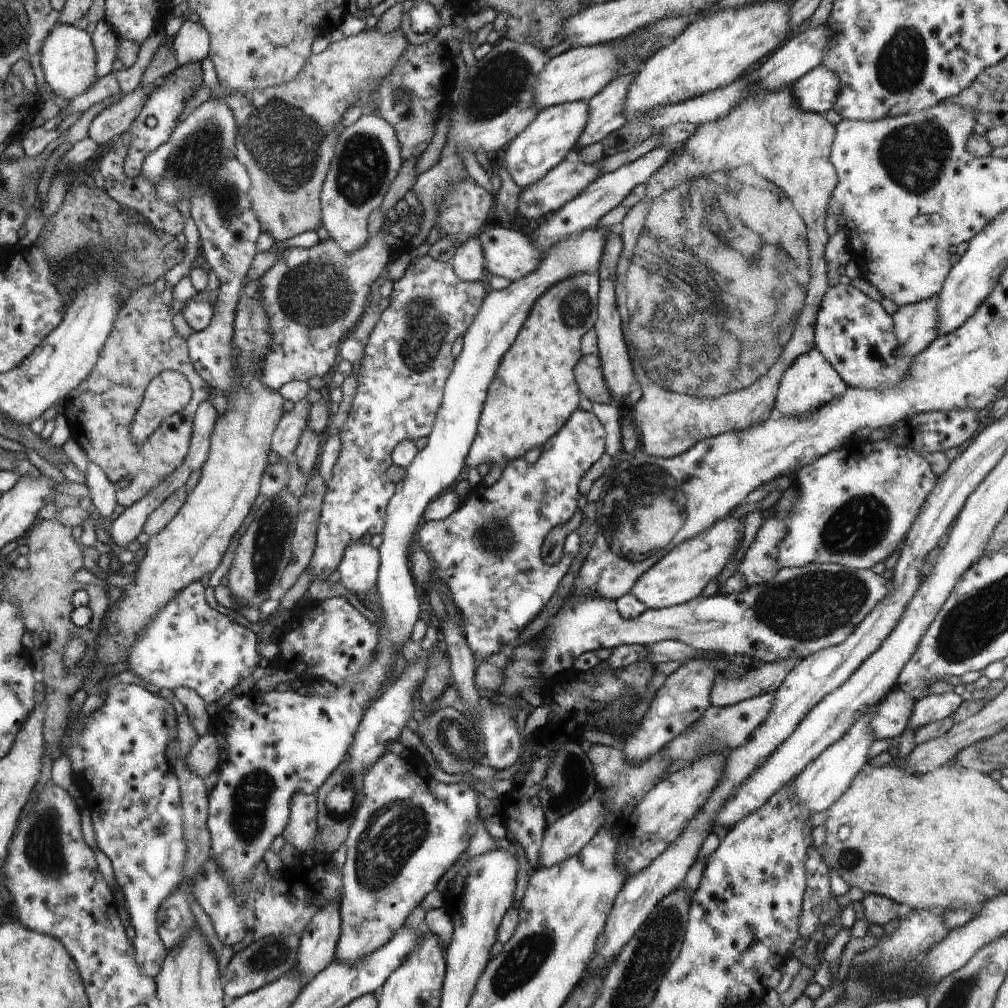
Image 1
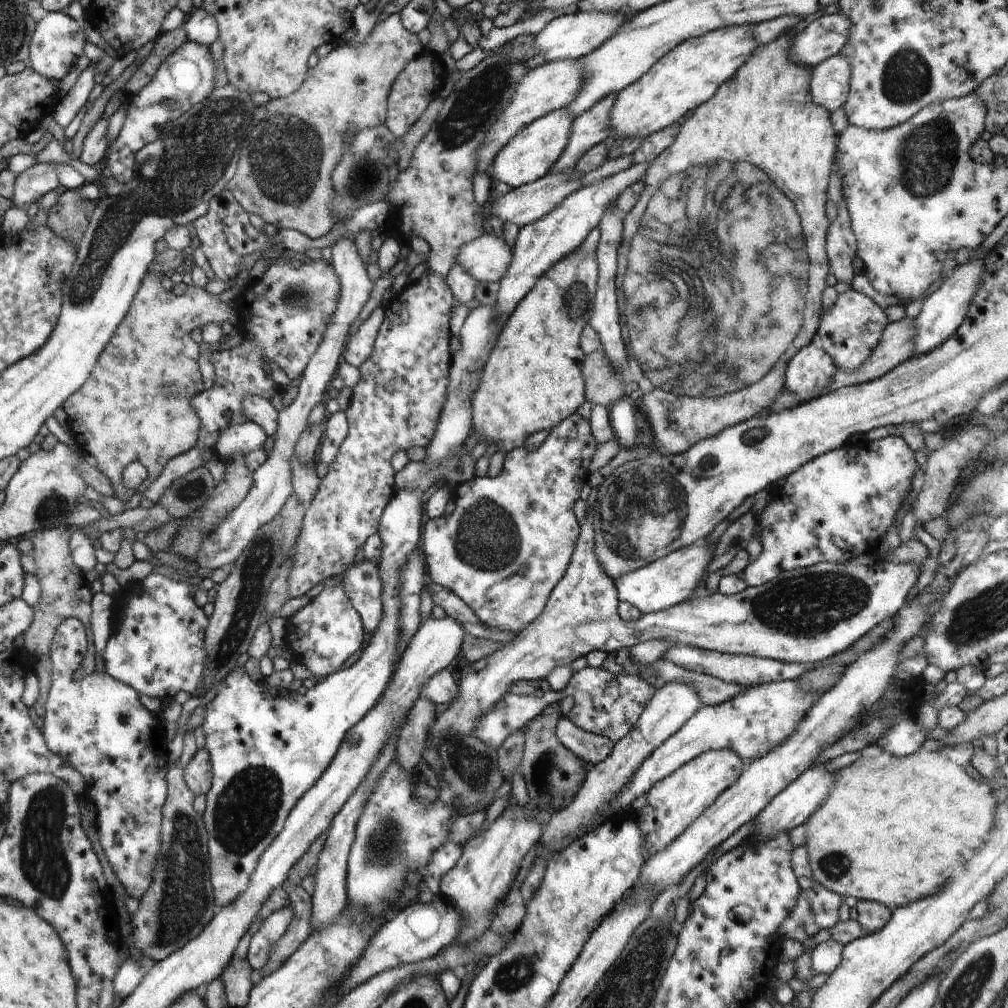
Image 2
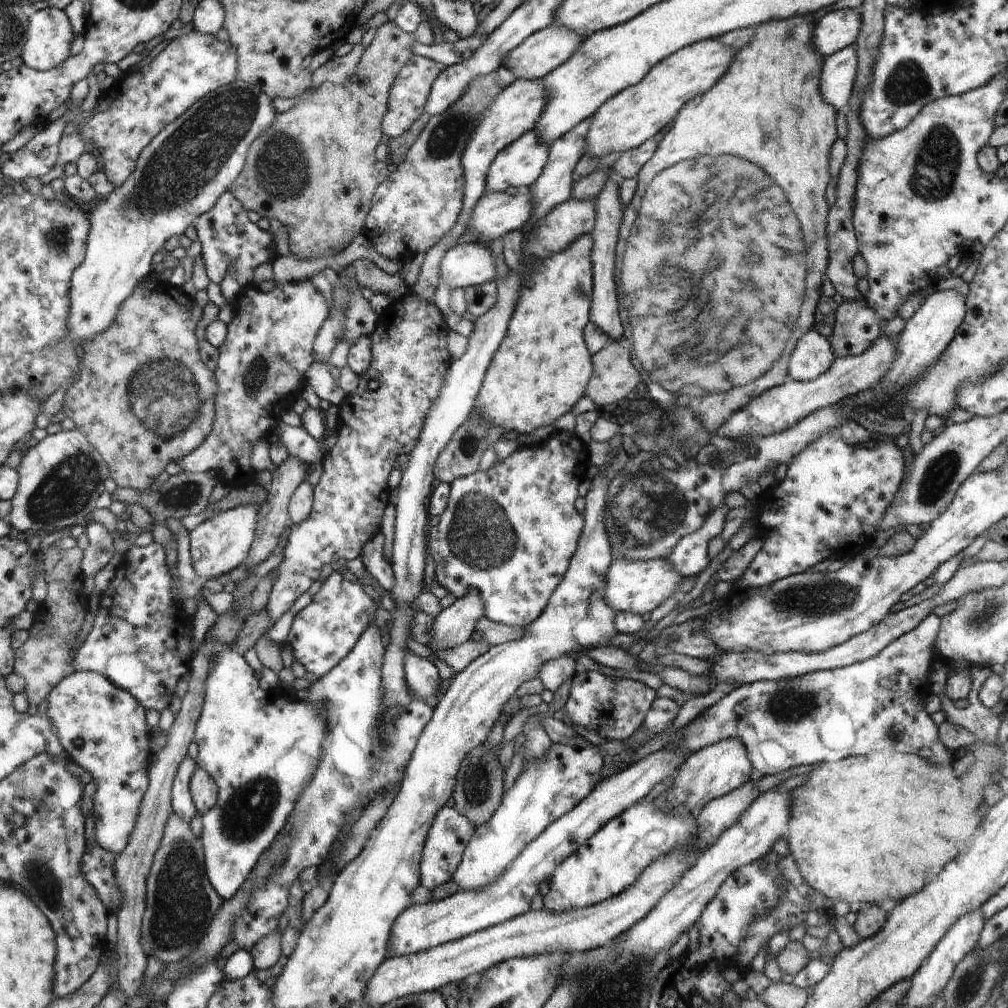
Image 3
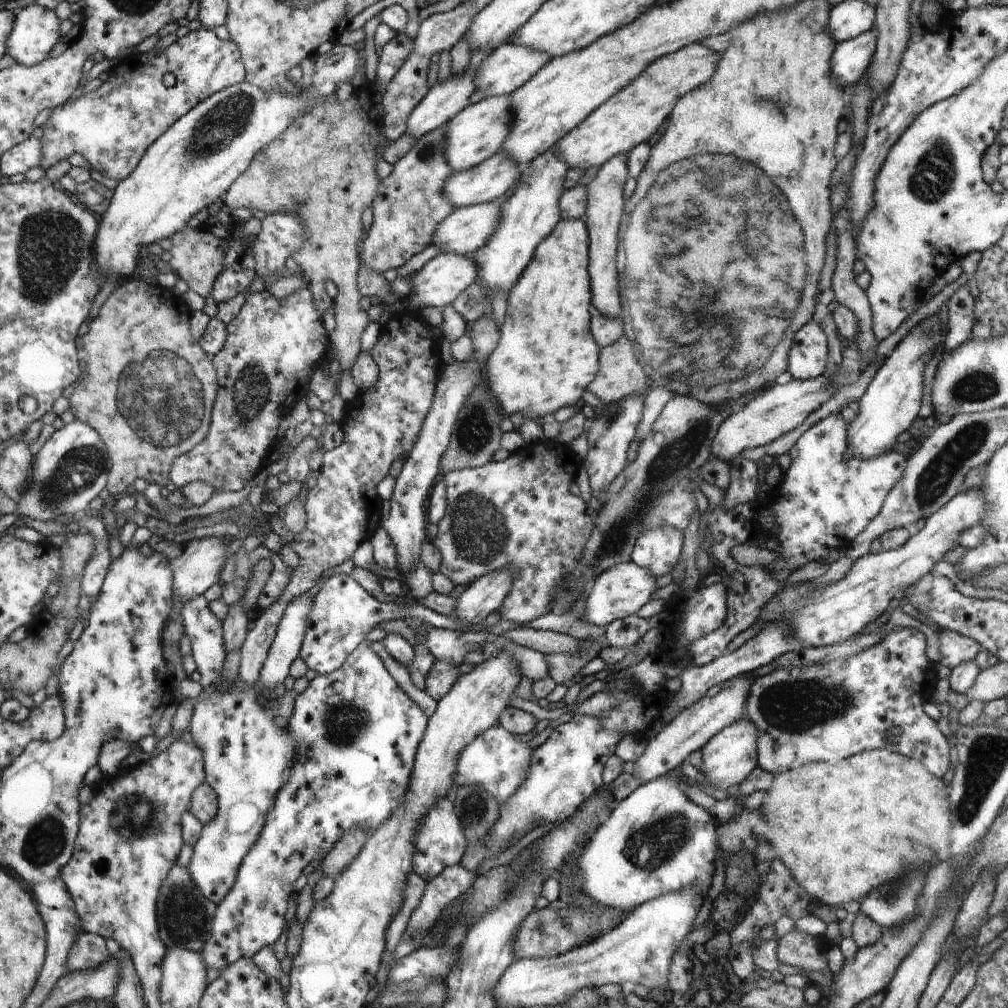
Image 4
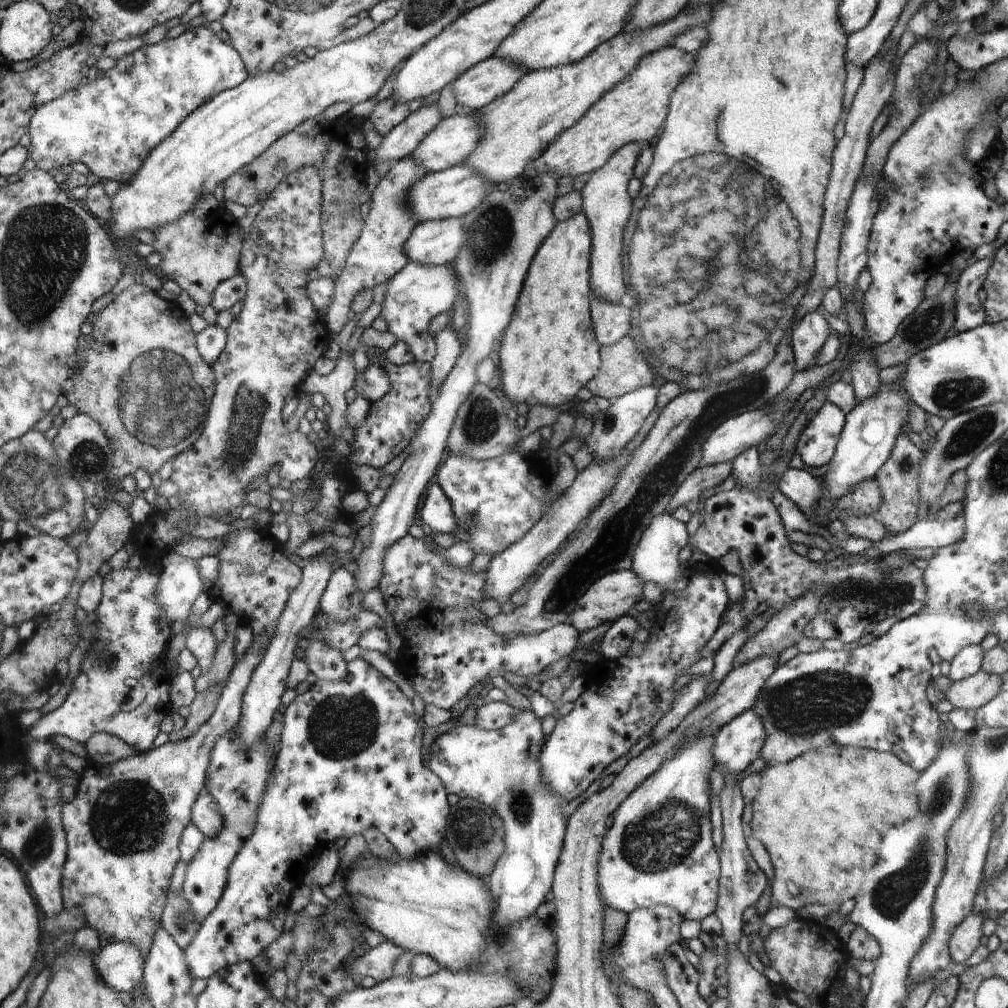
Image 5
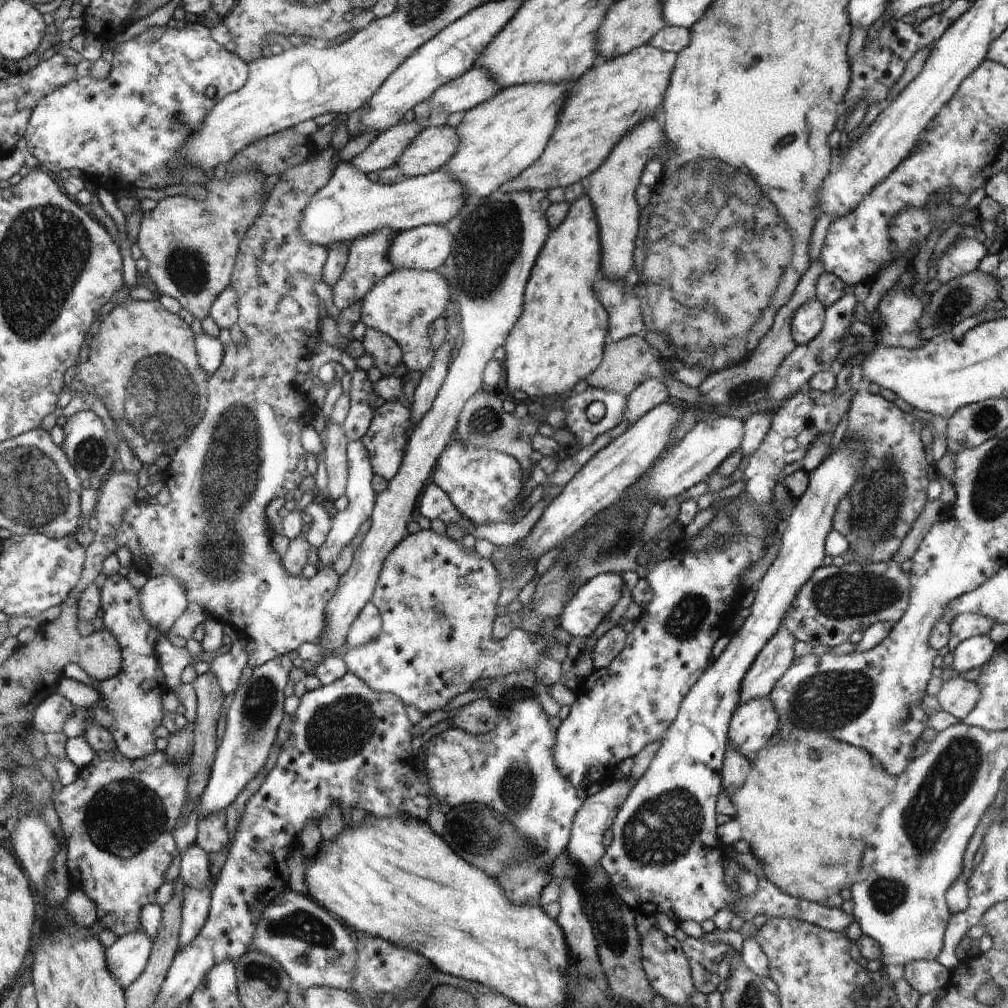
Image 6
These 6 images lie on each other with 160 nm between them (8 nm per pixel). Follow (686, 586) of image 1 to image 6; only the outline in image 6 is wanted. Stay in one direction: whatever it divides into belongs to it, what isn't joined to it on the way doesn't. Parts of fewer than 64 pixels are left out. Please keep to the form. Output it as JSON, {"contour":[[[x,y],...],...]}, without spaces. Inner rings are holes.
{"contour":[[[602,573],[583,584],[564,607],[559,624],[571,636],[587,638],[622,598],[622,578]]]}

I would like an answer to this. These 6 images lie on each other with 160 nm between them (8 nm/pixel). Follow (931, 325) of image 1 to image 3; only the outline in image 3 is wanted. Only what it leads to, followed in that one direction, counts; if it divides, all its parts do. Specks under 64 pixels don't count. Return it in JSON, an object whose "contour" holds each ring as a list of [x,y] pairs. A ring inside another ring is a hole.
{"contour":[[[882,334],[873,345],[854,358],[836,357],[832,368],[814,381],[794,381],[789,379],[783,385],[775,386],[768,392],[750,402],[742,410],[737,410],[722,426],[720,434],[733,440],[746,439],[748,435],[766,436],[781,433],[783,430],[798,424],[804,417],[817,410],[840,403],[845,398],[853,397],[864,390],[877,389],[886,373],[892,368],[898,336]]]}

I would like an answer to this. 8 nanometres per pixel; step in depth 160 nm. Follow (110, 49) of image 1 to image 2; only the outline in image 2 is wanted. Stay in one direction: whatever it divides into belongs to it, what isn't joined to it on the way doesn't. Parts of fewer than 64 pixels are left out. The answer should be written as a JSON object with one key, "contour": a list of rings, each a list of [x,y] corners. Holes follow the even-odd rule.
{"contour":[[[90,62],[90,64],[80,72],[76,83],[72,89],[61,98],[61,103],[58,103],[56,113],[53,117],[57,123],[66,128],[71,120],[74,120],[80,108],[88,103],[90,92],[94,88],[94,76],[98,74],[97,64]]]}

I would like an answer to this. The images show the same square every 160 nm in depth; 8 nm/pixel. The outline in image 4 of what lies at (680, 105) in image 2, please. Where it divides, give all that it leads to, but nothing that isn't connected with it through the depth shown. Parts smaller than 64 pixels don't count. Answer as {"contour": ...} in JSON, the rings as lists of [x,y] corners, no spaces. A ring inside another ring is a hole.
{"contour":[[[692,43],[660,57],[649,65],[630,86],[610,97],[594,113],[590,113],[576,129],[557,142],[559,157],[574,168],[588,169],[604,165],[617,154],[627,154],[654,136],[664,124],[677,102],[699,86],[706,85],[719,66],[720,54],[702,43]]]}

